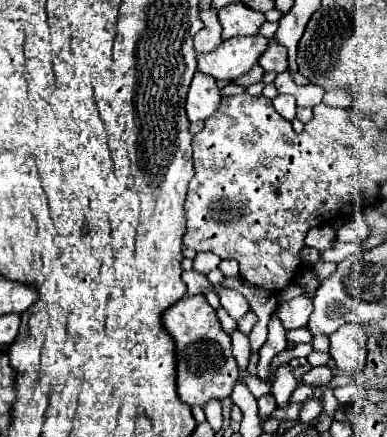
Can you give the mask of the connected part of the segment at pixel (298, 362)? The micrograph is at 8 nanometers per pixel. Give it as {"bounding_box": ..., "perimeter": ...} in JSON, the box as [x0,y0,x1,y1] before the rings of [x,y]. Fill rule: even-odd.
{"bounding_box":[289,358,313,382],"perimeter":[[[293,358],[293,360],[289,362],[289,368],[291,368],[291,372],[295,374],[297,382],[301,382],[303,374],[307,374],[307,372],[309,372],[313,366],[309,364],[307,358]]]}

